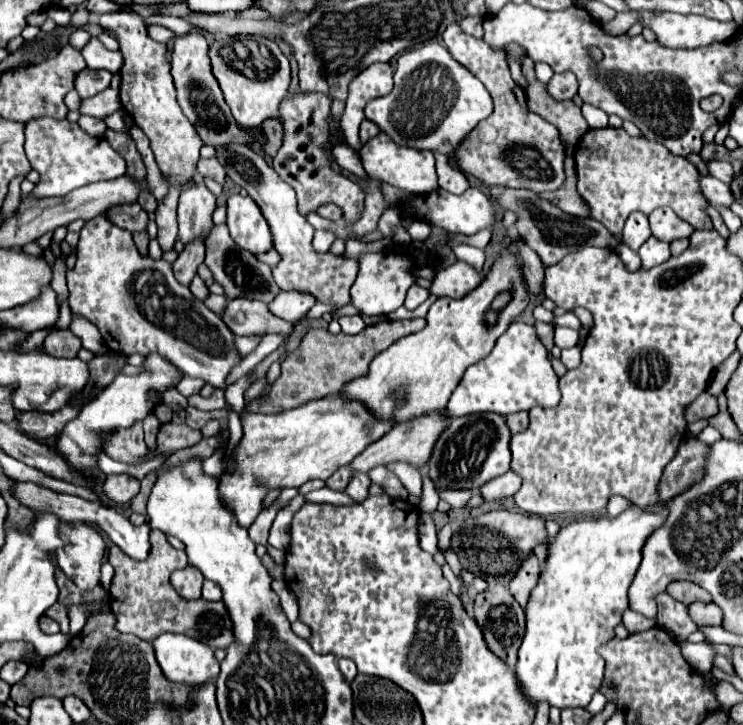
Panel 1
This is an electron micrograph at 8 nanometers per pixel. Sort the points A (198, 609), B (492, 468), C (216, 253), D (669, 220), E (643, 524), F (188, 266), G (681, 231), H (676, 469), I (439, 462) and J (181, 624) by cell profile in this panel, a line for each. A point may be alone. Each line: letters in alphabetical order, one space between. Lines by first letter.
A J
B I
C
D G
E
F
H

